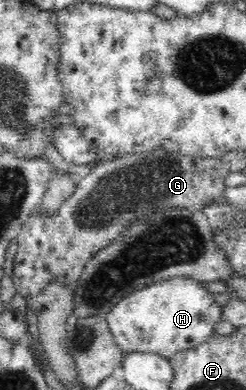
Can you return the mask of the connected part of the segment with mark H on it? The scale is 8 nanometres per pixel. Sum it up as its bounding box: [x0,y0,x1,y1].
[104,277,221,359]

